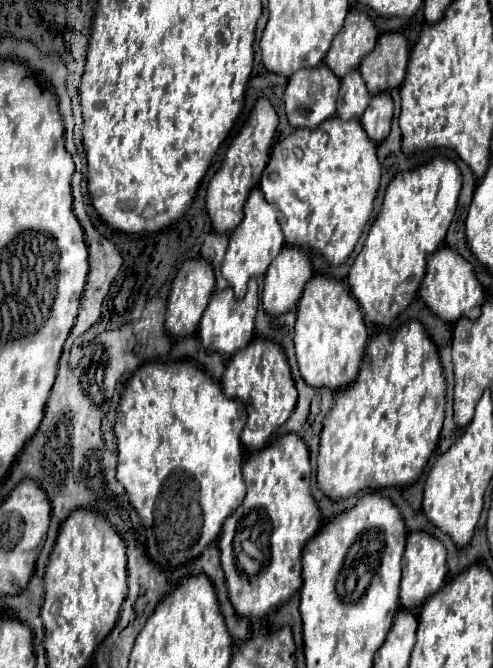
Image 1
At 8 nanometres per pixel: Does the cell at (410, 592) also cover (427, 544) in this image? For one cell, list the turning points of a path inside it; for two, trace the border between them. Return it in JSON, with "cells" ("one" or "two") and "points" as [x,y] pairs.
{"cells":"one","points":[[421,587]]}

